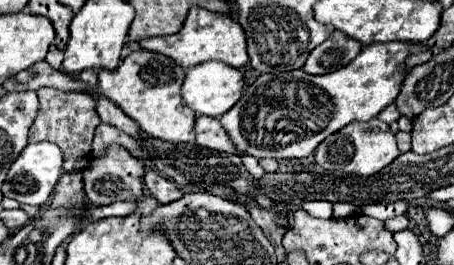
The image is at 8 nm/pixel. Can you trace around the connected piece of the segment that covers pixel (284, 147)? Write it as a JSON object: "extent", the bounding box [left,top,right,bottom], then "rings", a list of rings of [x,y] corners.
{"extent":[221,42,427,158],"rings":[[[387,42],[365,46],[357,58],[345,68],[311,76],[303,70],[261,74],[245,92],[245,96],[229,110],[221,124],[229,132],[233,144],[255,158],[305,158],[333,132],[349,122],[365,122],[375,118],[389,106],[405,77],[405,59],[427,50],[420,43]]]}

